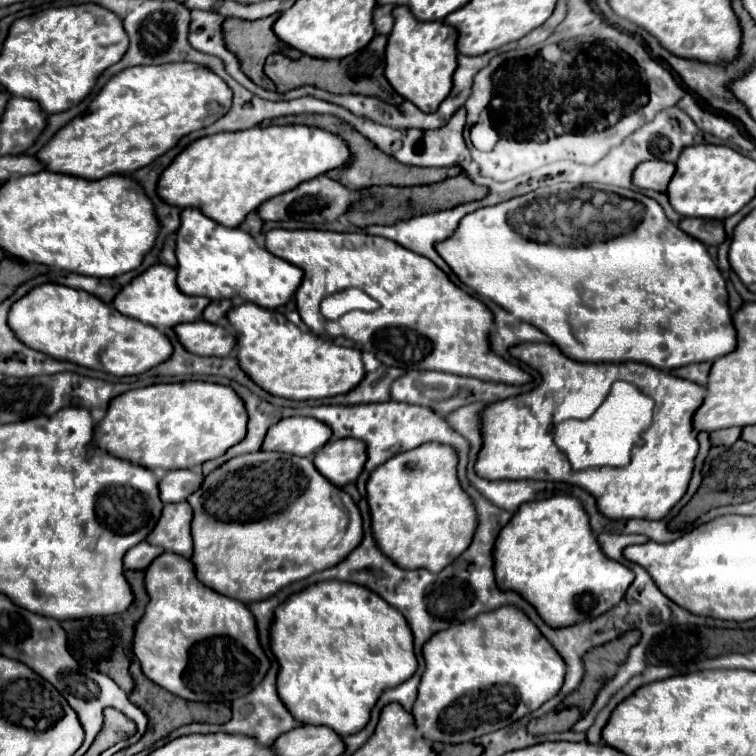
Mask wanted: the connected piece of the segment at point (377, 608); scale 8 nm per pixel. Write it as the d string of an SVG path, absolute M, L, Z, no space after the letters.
M338 580L316 582L276 608L270 626L270 650L278 660L276 690L292 718L300 724L328 726L340 736L360 732L380 694L408 680L418 666L412 632L404 616L368 588Z

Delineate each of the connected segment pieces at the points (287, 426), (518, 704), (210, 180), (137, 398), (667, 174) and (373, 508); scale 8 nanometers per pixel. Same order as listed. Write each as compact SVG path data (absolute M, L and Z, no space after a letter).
M284 418L270 426L262 442L262 450L276 450L294 456L312 458L318 448L330 440L330 428L310 418Z
M498 608L498 612L486 612L474 620L436 632L424 644L422 658L426 668L420 678L418 698L410 714L426 742L474 742L482 734L506 728L554 698L564 676L564 664L560 656L556 656L554 648L550 648L550 642L518 608Z
M268 126L222 132L188 144L158 180L158 196L178 208L194 206L226 228L236 228L258 204L288 192L308 178L346 162L346 144L338 136L310 126Z
M190 380L182 384L154 384L116 396L108 404L104 418L94 428L94 444L116 458L140 464L148 470L178 470L196 468L206 460L222 456L222 452L238 444L238 440L242 440L244 434L246 412L238 394L230 386Z
M662 160L642 162L636 166L632 174L632 184L636 188L652 188L652 190L664 192L672 174L674 174L674 164L668 164Z
M428 442L372 470L366 484L372 536L396 566L440 572L470 544L476 516L472 500L458 484L456 462L458 458L450 446Z

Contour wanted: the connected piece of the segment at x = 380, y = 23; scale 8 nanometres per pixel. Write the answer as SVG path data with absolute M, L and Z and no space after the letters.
M378 6L378 8L374 10L372 24L374 24L374 28L376 28L376 34L384 34L384 36L390 34L390 30L392 30L392 16L390 16L392 8L394 8L394 6Z

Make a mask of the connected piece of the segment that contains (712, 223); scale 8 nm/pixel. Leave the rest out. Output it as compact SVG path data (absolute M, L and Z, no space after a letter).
M682 218L680 228L692 238L700 240L706 246L718 246L724 240L724 226L718 220L694 220Z

